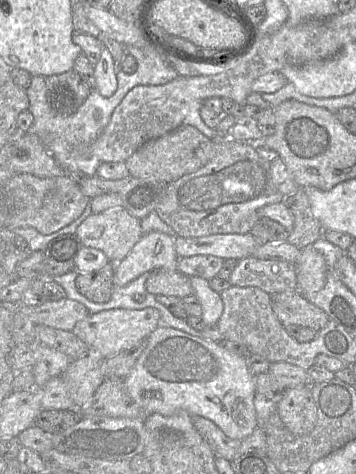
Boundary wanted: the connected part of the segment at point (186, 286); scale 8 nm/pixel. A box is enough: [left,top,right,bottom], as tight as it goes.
[145,268,193,299]

